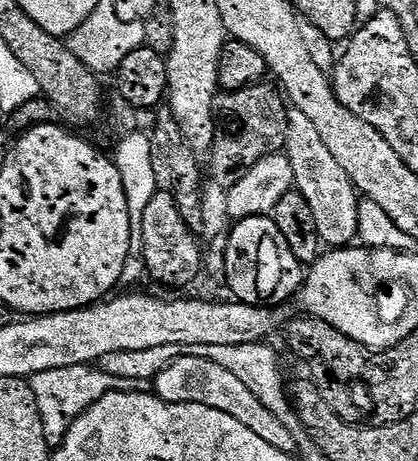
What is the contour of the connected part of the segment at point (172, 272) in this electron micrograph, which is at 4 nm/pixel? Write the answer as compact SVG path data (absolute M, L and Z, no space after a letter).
M159 190L144 209L140 237L142 261L156 282L172 289L180 289L197 279L202 267L202 255L197 243L199 240L184 223L174 198L168 192Z

